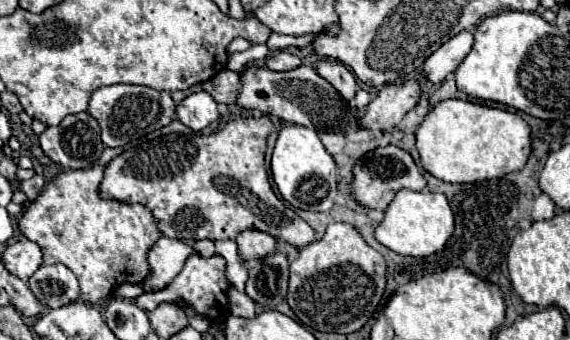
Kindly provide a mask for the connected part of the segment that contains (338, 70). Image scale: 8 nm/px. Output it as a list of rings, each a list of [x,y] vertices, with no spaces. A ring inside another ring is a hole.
[[[321,59],[319,65],[317,65],[317,73],[319,73],[323,79],[327,79],[327,81],[343,95],[343,99],[351,101],[351,99],[355,97],[359,85],[357,85],[353,73],[351,73],[343,63]]]

